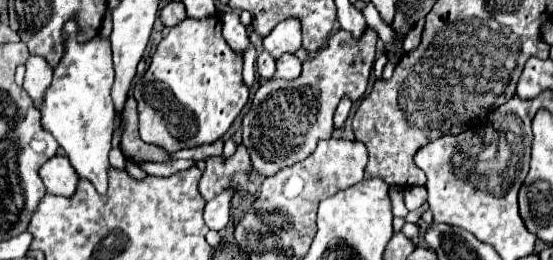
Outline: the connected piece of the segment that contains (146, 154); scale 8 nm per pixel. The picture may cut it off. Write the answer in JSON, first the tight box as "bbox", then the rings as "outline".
{"bbox":[121,96,169,162],"outline":[[[133,96],[127,98],[127,104],[123,108],[123,136],[121,136],[121,148],[125,154],[139,158],[139,160],[149,160],[149,162],[169,162],[169,156],[163,148],[155,148],[151,144],[145,144],[139,138],[137,132],[137,102]]]}

